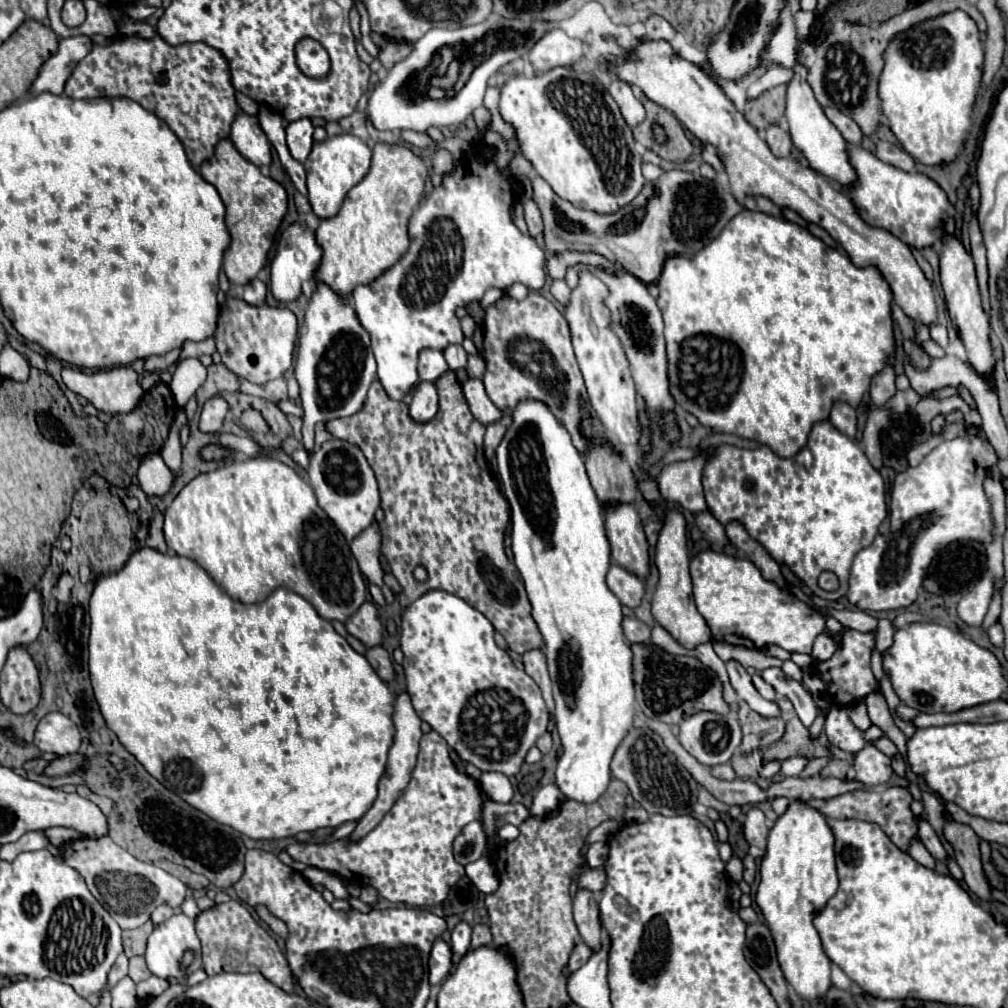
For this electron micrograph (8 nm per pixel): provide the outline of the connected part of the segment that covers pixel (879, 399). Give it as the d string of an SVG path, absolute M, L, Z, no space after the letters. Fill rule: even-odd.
M887 366L883 372L879 372L873 380L871 380L871 402L873 406L885 406L893 396L895 396L897 388L895 388L895 370L891 366Z

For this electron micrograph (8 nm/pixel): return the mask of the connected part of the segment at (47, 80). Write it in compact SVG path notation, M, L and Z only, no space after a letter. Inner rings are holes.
M87 36L63 38L59 42L59 50L41 66L35 82L31 84L29 94L37 96L41 92L63 94L65 82L71 76L71 70L77 66L81 58L85 58L91 50L91 40Z

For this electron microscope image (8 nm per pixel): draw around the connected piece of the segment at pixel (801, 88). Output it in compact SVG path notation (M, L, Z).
M797 58L793 64L793 78L787 84L787 112L785 112L785 116L787 116L791 140L803 152L803 156L809 160L813 170L821 172L823 176L827 176L839 184L849 184L855 180L855 170L847 158L847 142L843 140L839 130L827 120L823 108L817 104L813 90L807 82L807 74L809 74L809 68L805 64L801 64Z

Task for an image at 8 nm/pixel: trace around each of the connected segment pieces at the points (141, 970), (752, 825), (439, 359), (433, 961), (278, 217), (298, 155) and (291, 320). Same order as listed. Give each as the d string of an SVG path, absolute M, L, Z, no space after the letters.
M133 956L129 960L129 976L133 978L133 982L141 982L141 980L147 980L151 976L143 956Z
M751 808L745 818L745 840L765 852L767 850L767 834L769 834L769 828L767 828L765 814L759 808Z
M423 350L419 354L419 378L435 382L443 372L447 372L449 366L445 362L443 352L437 350Z
M437 938L429 958L429 982L441 984L449 976L451 968L453 968L453 950L445 940Z
M221 140L215 146L213 158L201 164L201 176L213 184L225 204L225 222L231 234L231 246L223 258L223 270L231 284L251 282L267 262L267 252L275 240L275 232L287 212L287 192L271 176L261 174L261 170L247 162L231 144L231 140Z
M303 118L299 122L291 122L287 126L287 148L289 148L289 154L295 160L305 162L309 152L311 152L311 146L313 146L313 124L311 124L311 120Z
M227 298L217 322L215 344L223 364L235 376L255 384L281 378L293 364L297 340L297 318L291 310L279 306L251 306L241 298Z

